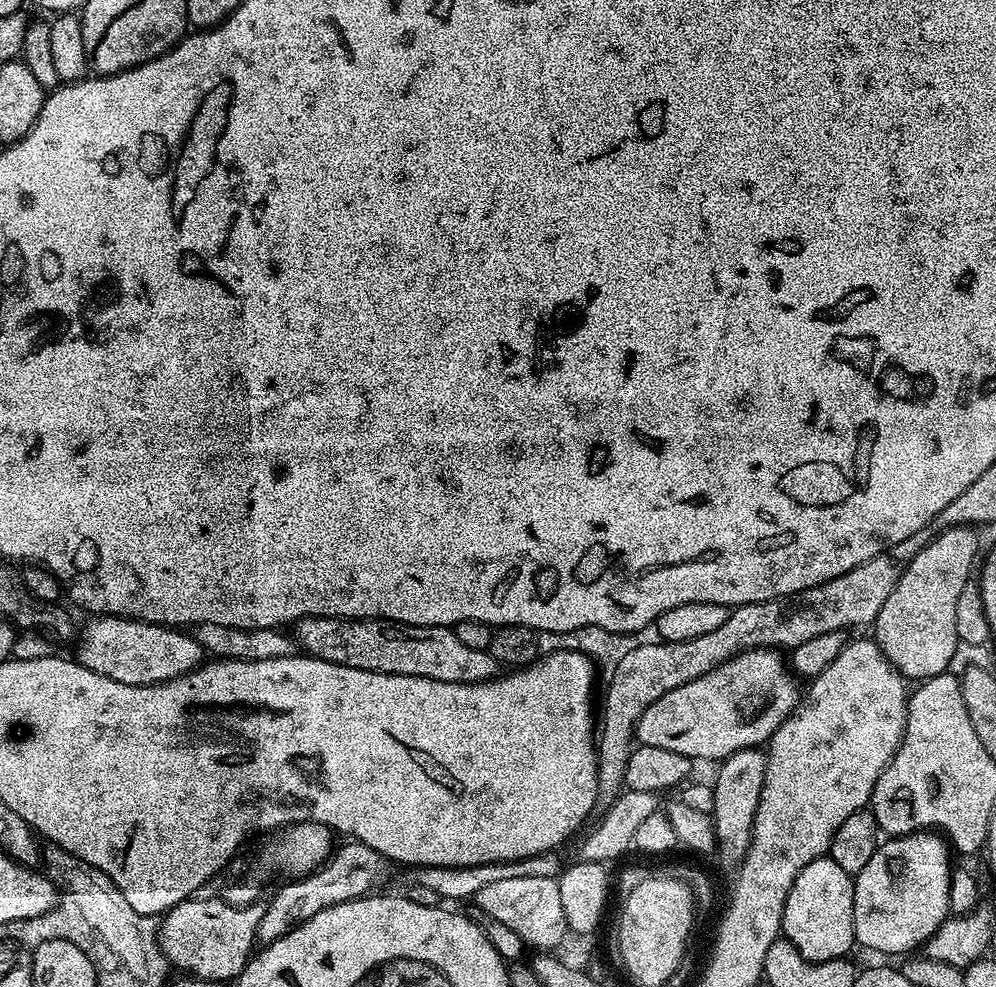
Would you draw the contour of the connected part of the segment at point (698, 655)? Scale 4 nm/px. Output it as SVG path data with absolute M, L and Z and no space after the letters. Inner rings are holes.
M771 600L737 605L729 613L726 622L705 637L694 638L687 642L660 642L639 646L618 663L607 683L608 694L604 702L602 728L600 730L599 727L596 740L596 803L599 809L606 810L623 791L626 763L629 762L629 754L634 747L635 726L642 714L658 698L662 698L663 694L701 677L702 674L729 660L724 656L724 628L732 628L732 632L736 632L736 648L732 648L733 656L758 647L783 648L784 646L786 650L791 650L812 638L831 632L829 628L820 628L820 633L808 632L808 620L812 620L812 616L816 616L816 624L824 620L820 612L804 612L804 616L800 616L800 612L780 612L780 616L776 616L776 624L772 624L768 608L772 608ZM772 628L780 628L780 632L772 632Z

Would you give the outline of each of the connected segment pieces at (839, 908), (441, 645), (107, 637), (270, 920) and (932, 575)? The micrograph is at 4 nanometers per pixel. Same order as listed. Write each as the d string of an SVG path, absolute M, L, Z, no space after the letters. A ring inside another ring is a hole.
M828 854L807 864L798 874L798 878L794 878L794 886L790 886L790 894L786 894L786 906L782 914L780 930L783 939L789 940L798 950L798 954L802 954L802 958L810 962L826 962L847 957L848 951L856 944L853 873L842 870L842 866L838 866L838 862L834 862Z
M307 616L295 621L294 639L307 655L315 656L338 666L354 666L358 670L374 670L386 674L402 674L418 678L434 678L438 682L455 684L481 684L497 675L496 659L489 652L474 650L457 638L452 628L442 626L414 626L398 624L394 620L351 620L341 616Z
M97 615L89 620L92 621L85 628L79 629L74 659L84 668L106 678L114 678L114 682L159 684L162 680L172 680L175 676L201 667L206 656L204 647L197 642L195 635L188 633L187 636L184 633L187 631L176 626L127 620L125 616Z
M344 842L309 876L289 879L273 894L272 901L267 901L264 907L262 922L258 922L257 941L261 945L272 944L294 930L297 924L314 918L314 914L347 900L358 900L361 896L369 895L379 889L376 888L379 884L387 882L391 867L393 865L388 857L378 854L378 850L359 842Z
M972 526L954 527L933 537L914 555L878 611L874 639L884 651L884 657L909 681L923 682L948 672L960 641L958 626L954 626L954 606L962 594L962 586L973 579L972 559L980 548L976 530Z

